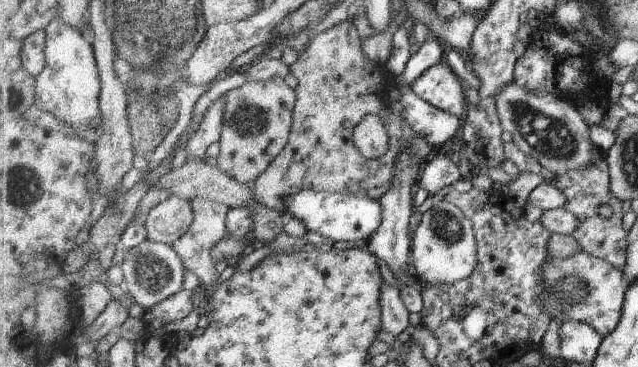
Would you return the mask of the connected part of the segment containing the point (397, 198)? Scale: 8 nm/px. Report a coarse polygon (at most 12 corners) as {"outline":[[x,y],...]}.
{"outline":[[406,150],[384,220],[367,242],[402,285],[410,284],[411,203],[420,170]]}

